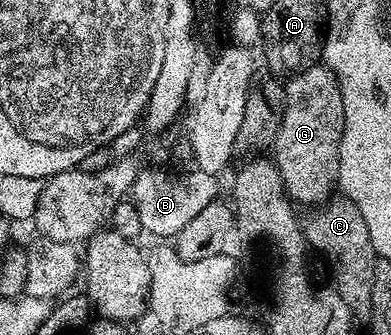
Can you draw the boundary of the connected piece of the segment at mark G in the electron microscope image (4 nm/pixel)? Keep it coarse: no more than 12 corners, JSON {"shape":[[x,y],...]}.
{"shape":[[328,66],[286,81],[271,152],[285,193],[334,193],[345,124]]}

